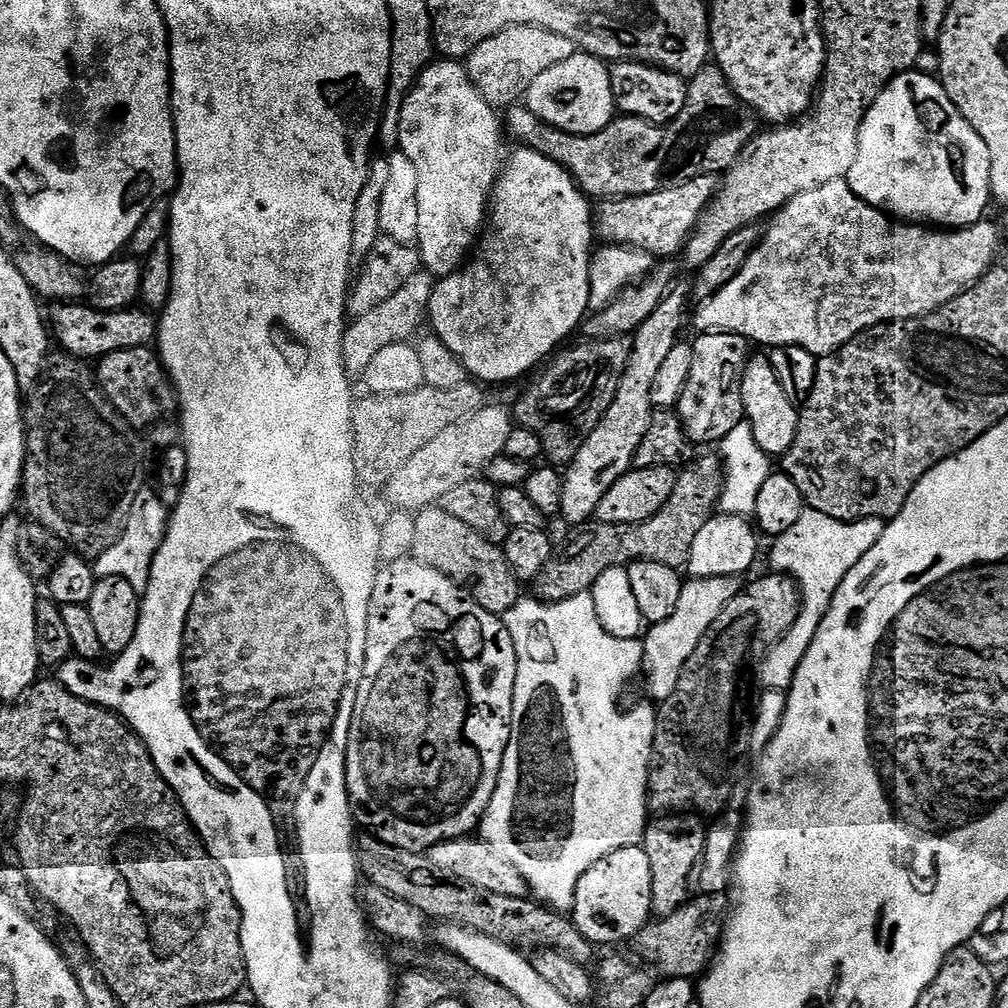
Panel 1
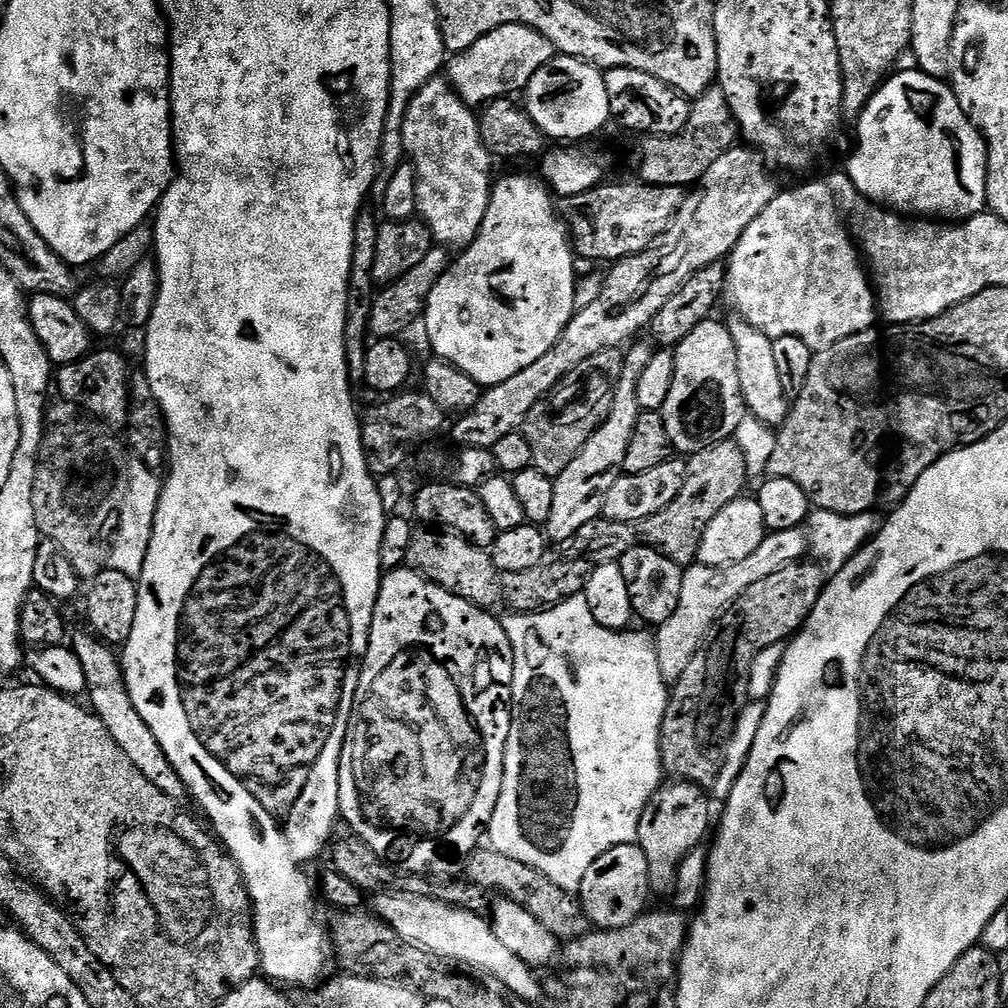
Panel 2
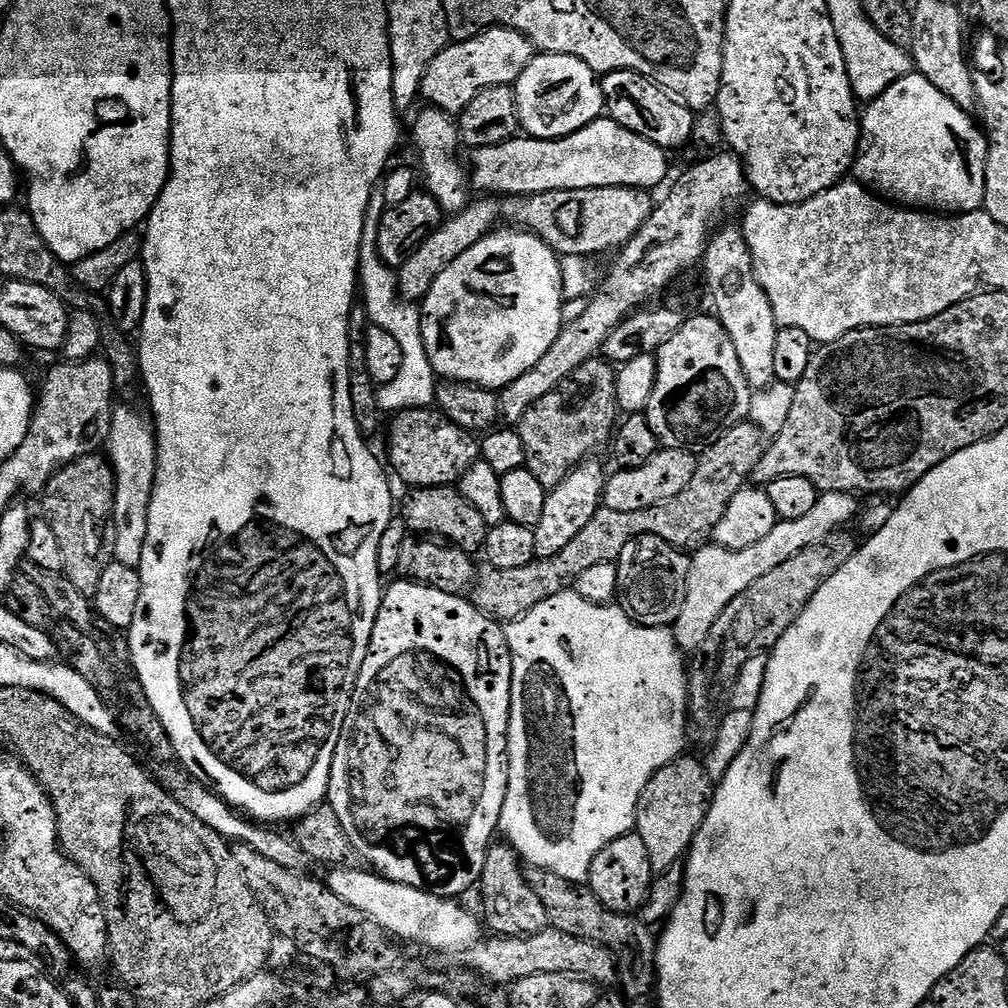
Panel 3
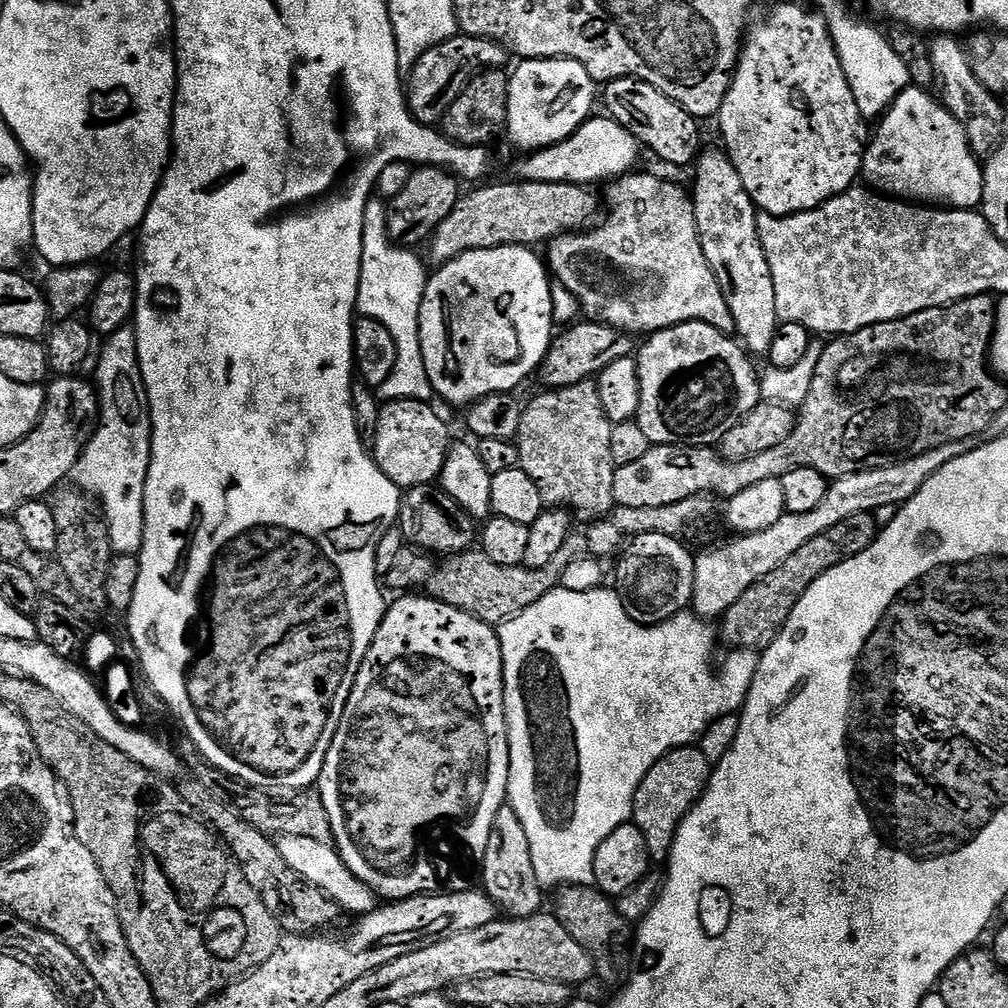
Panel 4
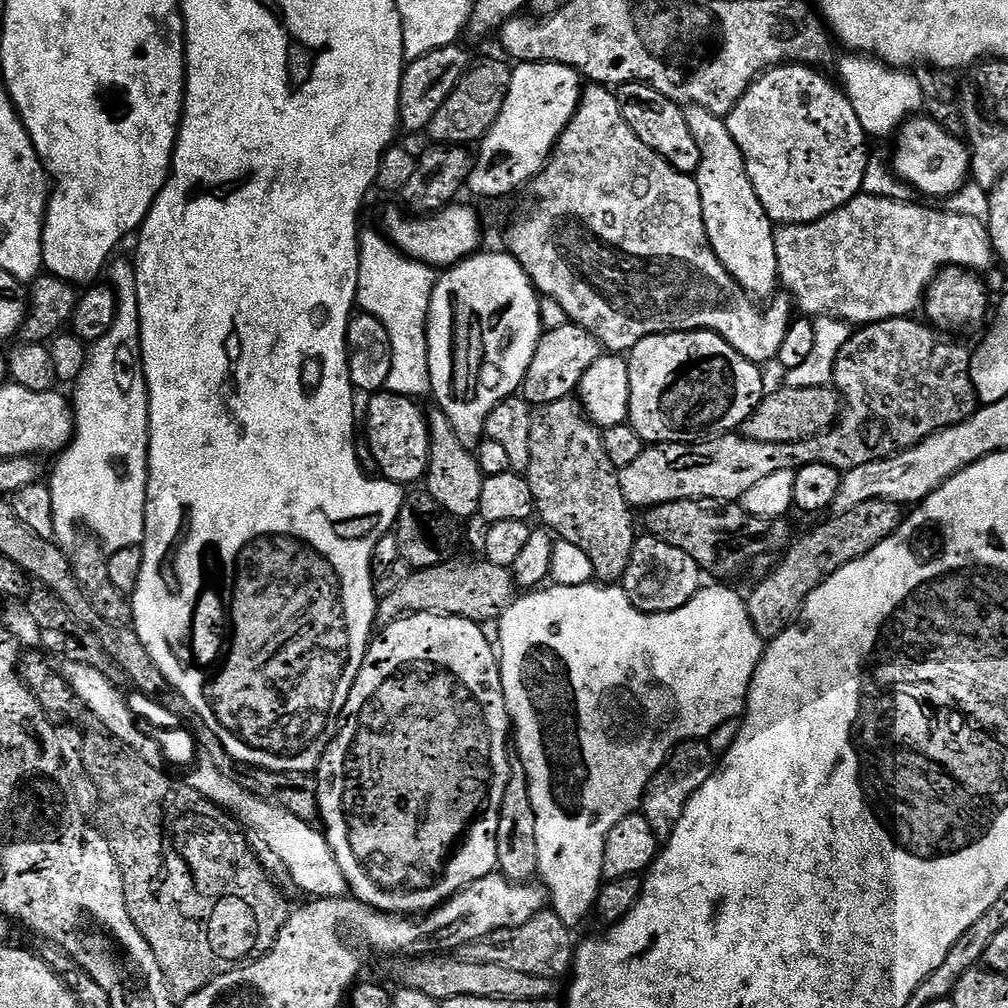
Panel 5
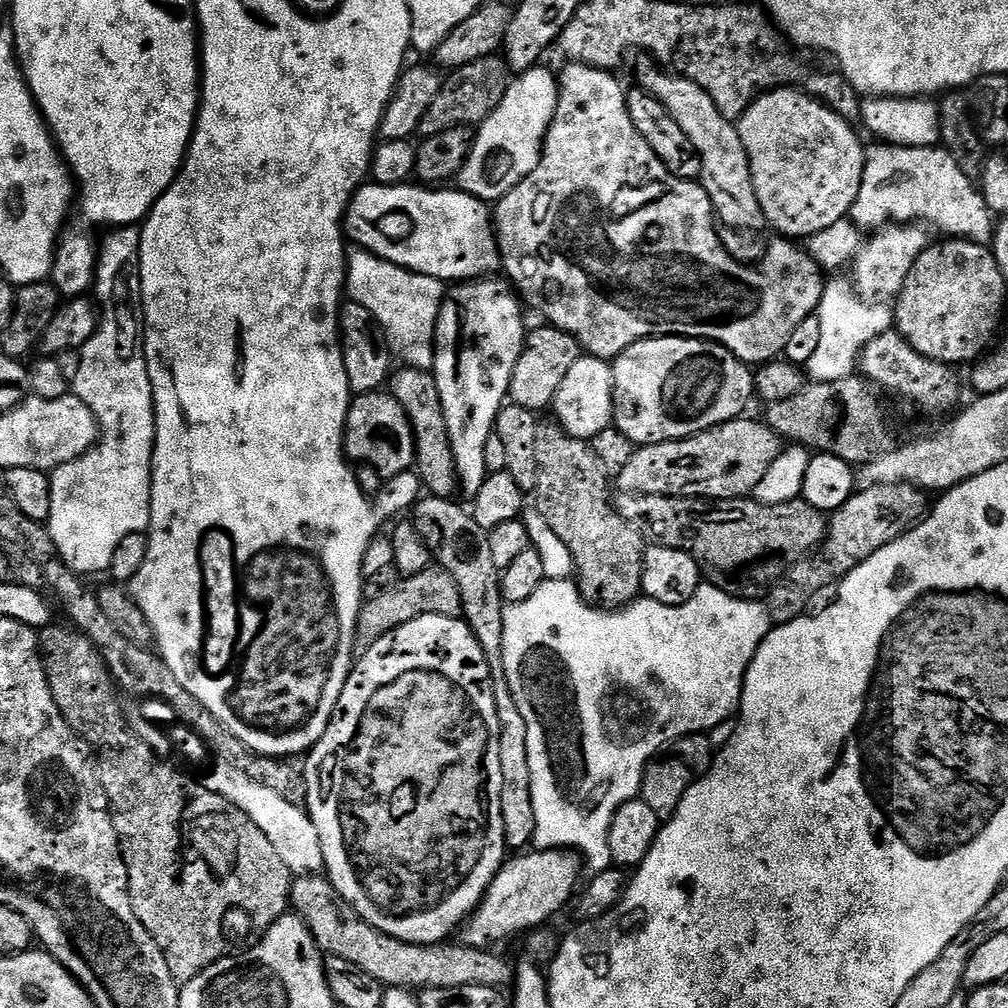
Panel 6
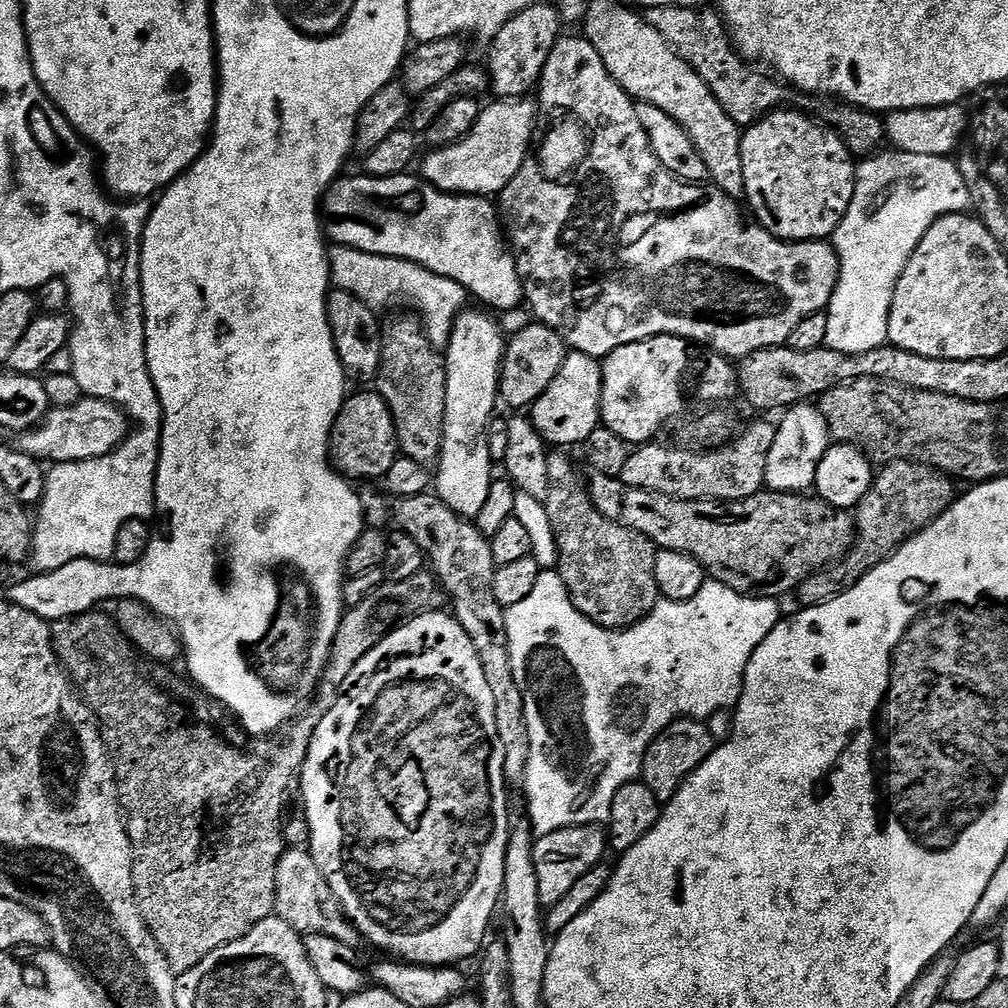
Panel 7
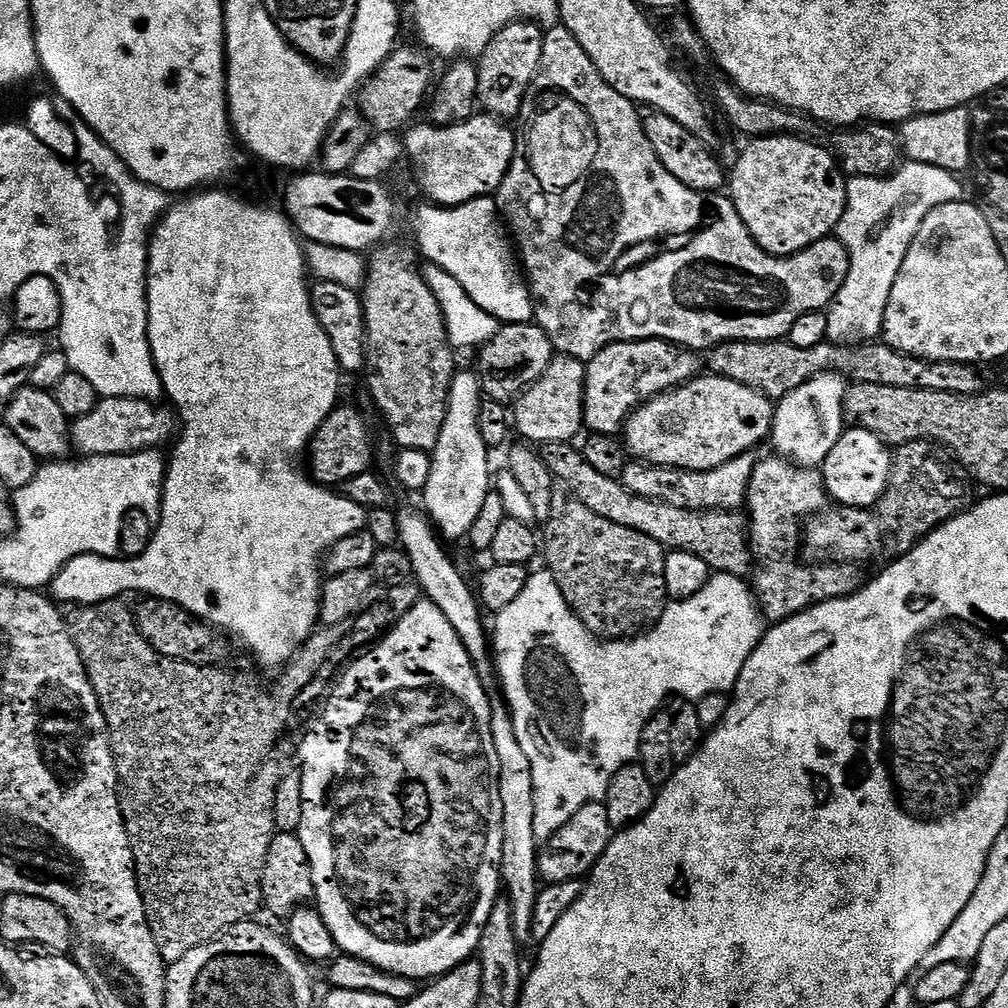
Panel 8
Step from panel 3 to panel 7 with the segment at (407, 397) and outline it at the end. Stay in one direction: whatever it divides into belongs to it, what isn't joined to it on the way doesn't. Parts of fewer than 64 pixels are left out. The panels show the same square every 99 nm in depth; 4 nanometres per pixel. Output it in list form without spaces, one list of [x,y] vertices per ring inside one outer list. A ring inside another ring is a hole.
[[[343,246],[329,247],[328,265],[332,270],[331,283],[339,291],[354,294],[354,298],[366,302],[366,306],[374,310],[405,304],[408,307],[405,309],[415,310],[418,313],[427,331],[429,342],[438,350],[447,349],[448,342],[452,339],[452,326],[465,307],[466,293],[458,282],[434,274],[429,268],[409,260],[366,254],[362,250]]]

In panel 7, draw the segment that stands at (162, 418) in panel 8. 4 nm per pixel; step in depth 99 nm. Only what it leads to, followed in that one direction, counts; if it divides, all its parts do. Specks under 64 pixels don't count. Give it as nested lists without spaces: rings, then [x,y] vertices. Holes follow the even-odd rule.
[[[85,398],[78,401],[74,406],[65,408],[52,408],[48,415],[40,421],[34,428],[26,432],[19,433],[18,446],[26,454],[30,454],[35,460],[49,462],[53,465],[69,464],[70,462],[82,462],[83,460],[93,460],[109,456],[116,447],[128,436],[130,431],[130,421],[124,411],[111,400],[98,400],[95,398]]]

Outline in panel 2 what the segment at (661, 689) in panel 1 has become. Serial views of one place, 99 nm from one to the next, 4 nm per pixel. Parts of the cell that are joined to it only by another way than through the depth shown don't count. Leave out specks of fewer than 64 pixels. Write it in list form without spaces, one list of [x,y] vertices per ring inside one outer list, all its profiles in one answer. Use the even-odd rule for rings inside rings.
[[[798,527],[768,532],[764,541],[758,546],[758,550],[754,550],[754,554],[750,554],[750,558],[742,558],[742,562],[734,562],[730,566],[706,566],[699,562],[687,565],[684,568],[684,577],[682,578],[682,595],[678,597],[678,610],[674,610],[674,615],[671,618],[666,618],[666,622],[659,625],[654,632],[662,678],[669,682],[682,678],[686,666],[690,666],[690,658],[694,658],[694,654],[703,644],[708,631],[716,625],[720,613],[726,611],[742,594],[746,594],[746,590],[750,590],[750,586],[754,586],[754,582],[762,582],[762,578],[767,578],[770,574],[776,573],[777,570],[782,570],[782,566],[803,561],[809,548],[809,533],[803,527]]]

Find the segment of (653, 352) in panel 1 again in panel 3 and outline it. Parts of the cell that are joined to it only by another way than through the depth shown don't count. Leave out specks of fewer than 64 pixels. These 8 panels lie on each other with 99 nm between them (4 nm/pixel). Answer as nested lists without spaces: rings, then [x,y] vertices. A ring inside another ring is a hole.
[[[592,458],[583,464],[577,464],[560,485],[549,491],[542,519],[534,530],[537,557],[558,554],[558,550],[563,550],[586,527],[586,522],[590,522],[590,518],[594,518],[596,511],[602,507],[605,483],[606,471],[596,458]]]

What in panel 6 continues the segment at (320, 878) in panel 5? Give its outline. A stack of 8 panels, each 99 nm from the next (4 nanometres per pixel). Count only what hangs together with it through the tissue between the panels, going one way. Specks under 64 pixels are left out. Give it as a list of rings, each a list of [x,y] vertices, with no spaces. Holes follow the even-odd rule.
[[[237,767],[232,768],[232,798],[229,801],[248,815],[250,822],[270,838],[270,846],[278,850],[278,858],[293,874],[316,874],[324,867],[322,842],[318,842],[318,830],[307,811],[294,802],[286,802],[282,794],[270,790],[262,781],[248,778]]]

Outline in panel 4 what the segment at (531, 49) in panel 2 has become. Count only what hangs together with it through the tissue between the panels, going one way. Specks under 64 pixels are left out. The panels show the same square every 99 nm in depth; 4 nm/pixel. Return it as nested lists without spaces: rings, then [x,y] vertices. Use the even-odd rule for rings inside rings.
[[[463,34],[450,37],[446,42],[426,50],[426,54],[422,54],[422,58],[418,58],[418,62],[412,67],[412,71],[407,73],[406,99],[408,111],[412,113],[412,118],[422,125],[439,125],[444,119],[446,110],[450,110],[450,106],[454,106],[454,98],[458,98],[458,94],[462,94],[462,90],[466,90],[466,86],[475,78],[477,72],[486,72],[489,68],[503,69],[507,60],[510,60],[509,53],[506,51],[505,45],[500,44],[497,40],[487,40],[486,38]]]

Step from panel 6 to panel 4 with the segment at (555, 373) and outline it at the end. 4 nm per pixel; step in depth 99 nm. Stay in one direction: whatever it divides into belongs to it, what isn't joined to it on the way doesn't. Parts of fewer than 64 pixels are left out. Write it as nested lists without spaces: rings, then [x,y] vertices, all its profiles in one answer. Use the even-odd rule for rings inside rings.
[[[585,319],[583,323],[566,329],[561,336],[559,333],[553,339],[552,345],[546,349],[544,363],[538,369],[538,376],[544,379],[545,389],[565,388],[599,377],[604,368],[610,366],[610,362],[618,362],[618,358],[633,355],[633,337],[629,333],[622,332],[619,328],[611,328],[609,324],[597,324],[595,320]]]

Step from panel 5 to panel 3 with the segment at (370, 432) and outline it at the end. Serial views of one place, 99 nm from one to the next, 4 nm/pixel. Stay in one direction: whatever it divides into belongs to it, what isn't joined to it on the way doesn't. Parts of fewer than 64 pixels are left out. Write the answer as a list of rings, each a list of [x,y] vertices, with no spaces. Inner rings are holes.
[[[431,407],[411,408],[395,417],[388,432],[388,460],[391,471],[408,483],[409,489],[442,488],[455,485],[466,470],[481,459],[480,440],[443,412]]]

